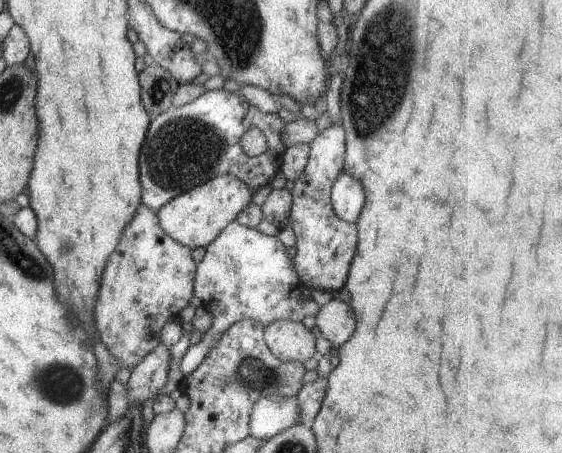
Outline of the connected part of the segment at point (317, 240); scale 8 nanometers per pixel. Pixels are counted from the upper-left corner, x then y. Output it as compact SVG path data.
M339 123L318 133L310 144L308 162L300 179L292 187L292 210L288 221L296 234L296 255L293 265L304 289L334 293L345 287L350 265L356 253L356 227L338 219L332 211L332 185L343 172L345 133Z

